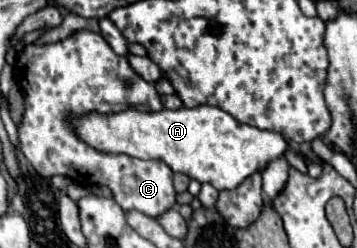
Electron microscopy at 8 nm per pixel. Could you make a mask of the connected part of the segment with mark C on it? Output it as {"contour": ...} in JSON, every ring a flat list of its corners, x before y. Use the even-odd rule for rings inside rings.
{"contour":[[78,30,66,40,60,40,56,44,48,46,30,46,30,52,20,52,16,62,16,80,24,92,26,112,22,118,22,124,18,128,20,134,20,152,26,156,26,160,34,166,34,170,42,178,52,178,56,174,68,176,74,182,80,184,102,184,112,190,112,198,122,206,124,212,138,210,150,218,158,218,170,208,176,206,176,190,173,186,173,172,161,160,141,160,130,156,114,156,114,154,102,154,88,144,84,144,70,124,66,122,68,114,84,114,84,112,104,112,112,114,134,107,140,111,162,110,160,96,152,82,146,82,142,76,138,76,132,66,128,64,128,58,116,56,114,50,106,44,106,40,88,30]]}

